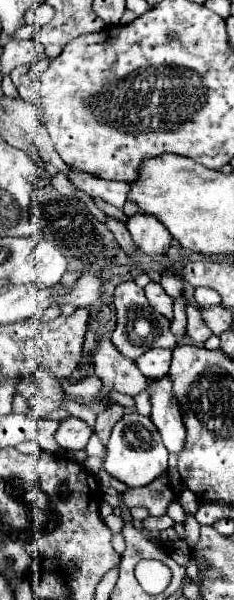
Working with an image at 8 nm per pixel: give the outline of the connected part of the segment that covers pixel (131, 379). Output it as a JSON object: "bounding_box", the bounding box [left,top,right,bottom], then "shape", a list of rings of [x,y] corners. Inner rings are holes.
{"bounding_box":[94,338,146,398],"shape":[[[110,338],[96,340],[94,372],[110,390],[128,394],[132,398],[146,388],[146,378],[140,374],[138,366],[134,366],[134,360],[118,354],[118,348]]]}

